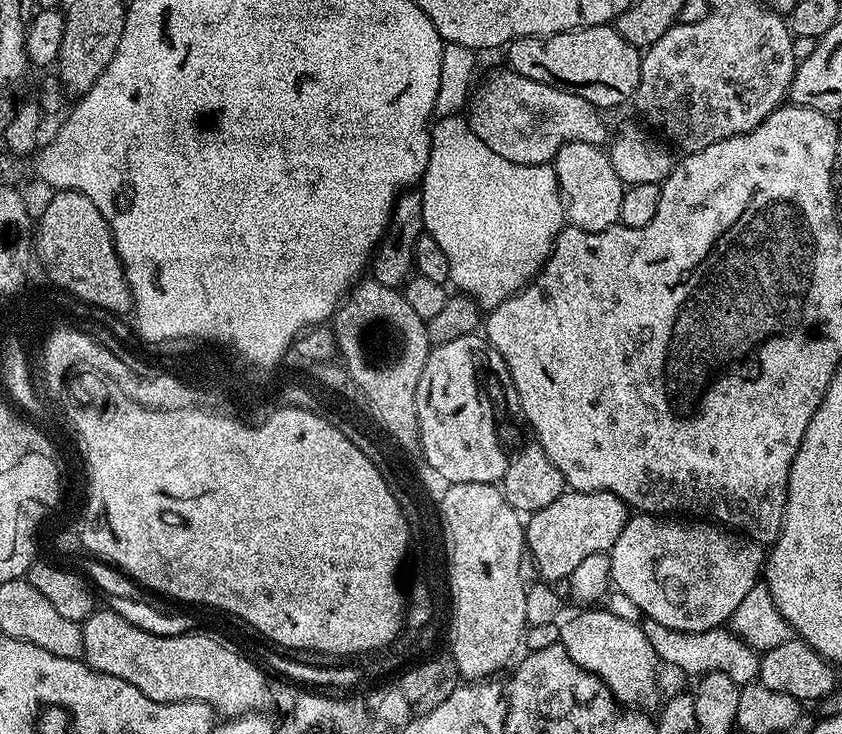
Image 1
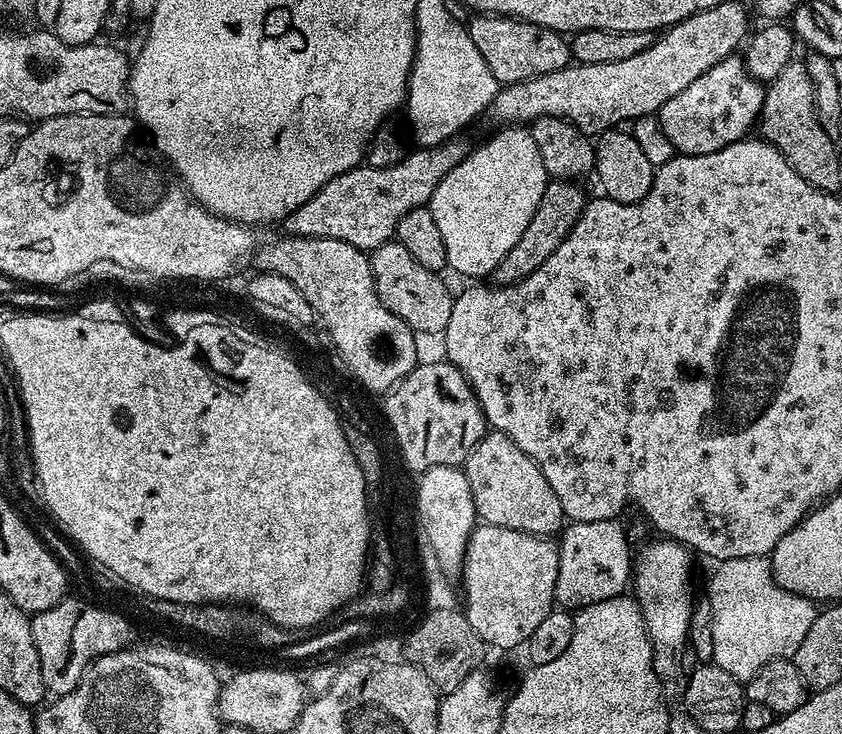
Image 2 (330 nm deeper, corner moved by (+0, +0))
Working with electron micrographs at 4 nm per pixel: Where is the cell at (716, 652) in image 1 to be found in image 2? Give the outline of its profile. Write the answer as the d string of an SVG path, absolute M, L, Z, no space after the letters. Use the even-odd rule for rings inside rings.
M768 556L750 558L730 558L715 565L712 577L708 580L706 599L712 611L712 629L714 630L714 654L711 663L717 664L734 679L746 682L766 666L771 660L786 660L795 657L802 638L806 638L810 626L814 626L818 608L805 596L786 590L772 577L772 562Z

